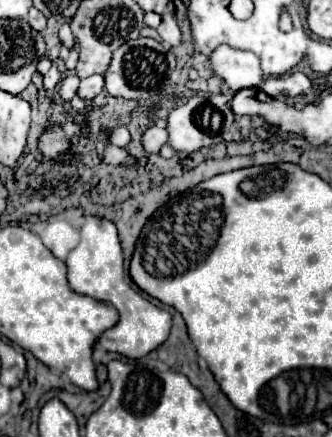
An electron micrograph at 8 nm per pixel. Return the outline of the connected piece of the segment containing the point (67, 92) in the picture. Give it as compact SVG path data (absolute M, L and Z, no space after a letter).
M68 75L62 83L60 83L60 95L64 99L72 99L76 95L76 89L80 85L80 79L76 75Z

